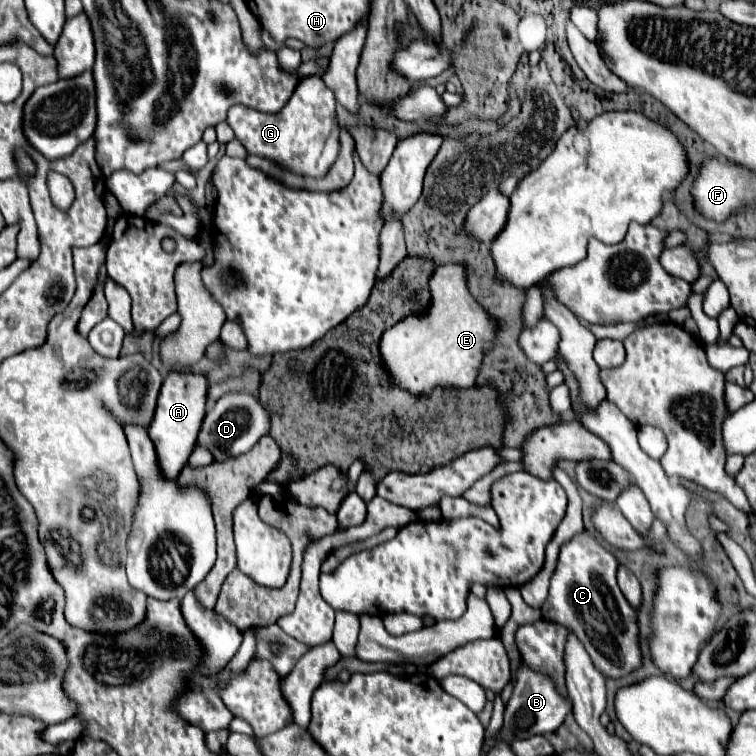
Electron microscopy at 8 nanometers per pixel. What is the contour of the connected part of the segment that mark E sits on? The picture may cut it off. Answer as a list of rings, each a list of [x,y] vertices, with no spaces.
[[[466,263],[436,267],[430,277],[432,305],[428,313],[396,323],[382,335],[380,351],[390,377],[414,395],[428,395],[432,387],[446,385],[468,389],[476,385],[486,353],[496,345],[498,323],[470,295],[466,285]]]

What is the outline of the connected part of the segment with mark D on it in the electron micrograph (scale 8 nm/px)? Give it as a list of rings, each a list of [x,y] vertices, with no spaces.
[[[230,391],[216,401],[212,411],[206,413],[198,435],[198,443],[206,443],[206,447],[210,447],[210,451],[214,453],[216,461],[226,461],[250,451],[262,435],[268,435],[268,431],[270,431],[270,411],[252,393]]]

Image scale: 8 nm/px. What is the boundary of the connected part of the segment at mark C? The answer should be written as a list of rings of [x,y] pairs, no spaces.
[[[586,531],[576,535],[562,547],[558,567],[552,575],[550,595],[542,605],[542,617],[570,627],[582,639],[594,667],[612,679],[626,677],[642,665],[638,617],[616,583],[616,567],[614,555],[592,535],[586,535]]]

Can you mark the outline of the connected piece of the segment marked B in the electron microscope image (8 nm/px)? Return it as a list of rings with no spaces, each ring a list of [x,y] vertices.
[[[522,661],[516,671],[512,697],[504,711],[504,729],[498,731],[496,741],[506,739],[508,743],[512,743],[512,739],[524,739],[530,735],[546,735],[556,731],[564,723],[566,715],[572,713],[572,701],[568,697],[562,697],[554,685],[556,683],[550,675],[538,673]]]

